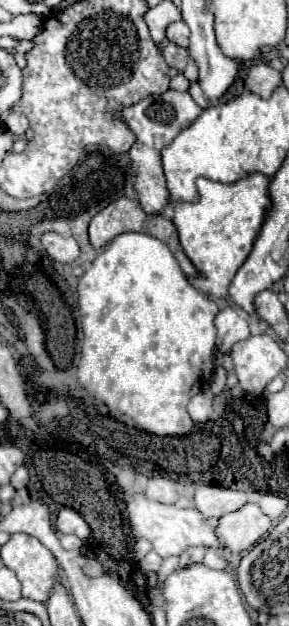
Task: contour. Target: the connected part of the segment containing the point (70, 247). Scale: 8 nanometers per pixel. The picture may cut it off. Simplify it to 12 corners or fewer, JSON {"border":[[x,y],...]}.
{"border":[[43,234],[49,258],[69,264],[79,258],[75,238]]}

